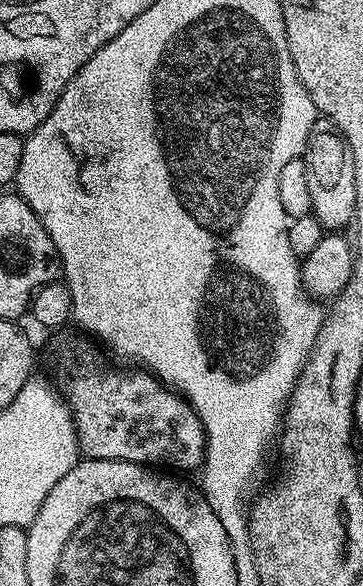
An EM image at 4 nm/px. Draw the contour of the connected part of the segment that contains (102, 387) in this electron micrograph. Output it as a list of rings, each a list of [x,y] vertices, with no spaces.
[[[90,340],[87,341],[67,341],[56,351],[53,376],[54,388],[66,401],[75,424],[75,438],[79,440],[80,454],[93,461],[128,461],[134,465],[162,467],[167,471],[202,470],[207,454],[207,436],[194,407],[175,390],[168,389],[158,377],[152,377],[146,371],[118,373],[115,369],[106,369],[99,362],[100,350]]]

